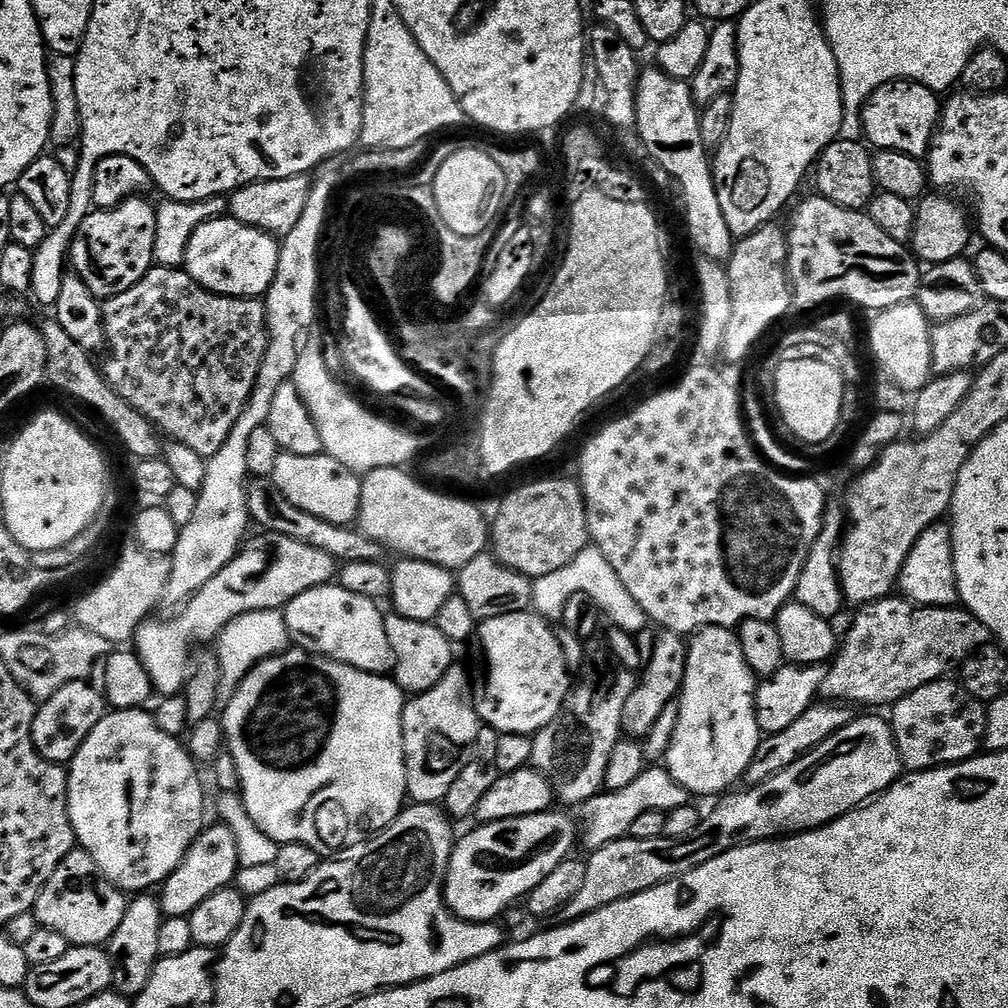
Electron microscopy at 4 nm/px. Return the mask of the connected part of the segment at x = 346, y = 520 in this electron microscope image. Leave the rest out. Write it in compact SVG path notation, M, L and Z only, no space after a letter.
M281 451L278 466L274 466L270 480L291 504L306 514L314 514L314 518L349 526L357 523L362 498L361 477L342 466L342 462L333 456L303 456Z

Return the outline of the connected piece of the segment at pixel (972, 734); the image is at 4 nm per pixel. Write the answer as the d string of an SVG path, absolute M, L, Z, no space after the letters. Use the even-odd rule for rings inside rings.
M955 679L935 680L906 694L891 705L890 712L900 762L909 773L960 764L963 760L971 760L981 751L988 713L985 705L975 700Z

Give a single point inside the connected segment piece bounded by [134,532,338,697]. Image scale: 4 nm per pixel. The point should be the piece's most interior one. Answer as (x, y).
(270, 571)

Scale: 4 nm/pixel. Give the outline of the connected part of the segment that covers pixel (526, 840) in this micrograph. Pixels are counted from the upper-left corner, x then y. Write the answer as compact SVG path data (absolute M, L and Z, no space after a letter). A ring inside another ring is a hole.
M549 810L530 814L526 818L506 818L498 822L480 824L473 832L455 841L448 873L444 879L444 900L457 920L470 920L473 924L495 921L516 899L527 897L529 892L551 874L559 864L573 855L572 847L578 844L578 824L564 812Z

